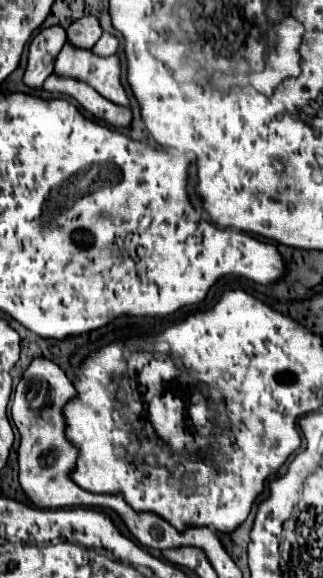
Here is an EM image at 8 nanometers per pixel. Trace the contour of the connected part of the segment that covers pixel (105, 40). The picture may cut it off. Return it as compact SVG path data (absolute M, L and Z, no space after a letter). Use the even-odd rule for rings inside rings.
M102 34L100 40L94 44L92 52L94 52L96 56L112 56L112 54L116 54L118 44L120 44L118 38L114 38L114 36L110 36L110 34Z

